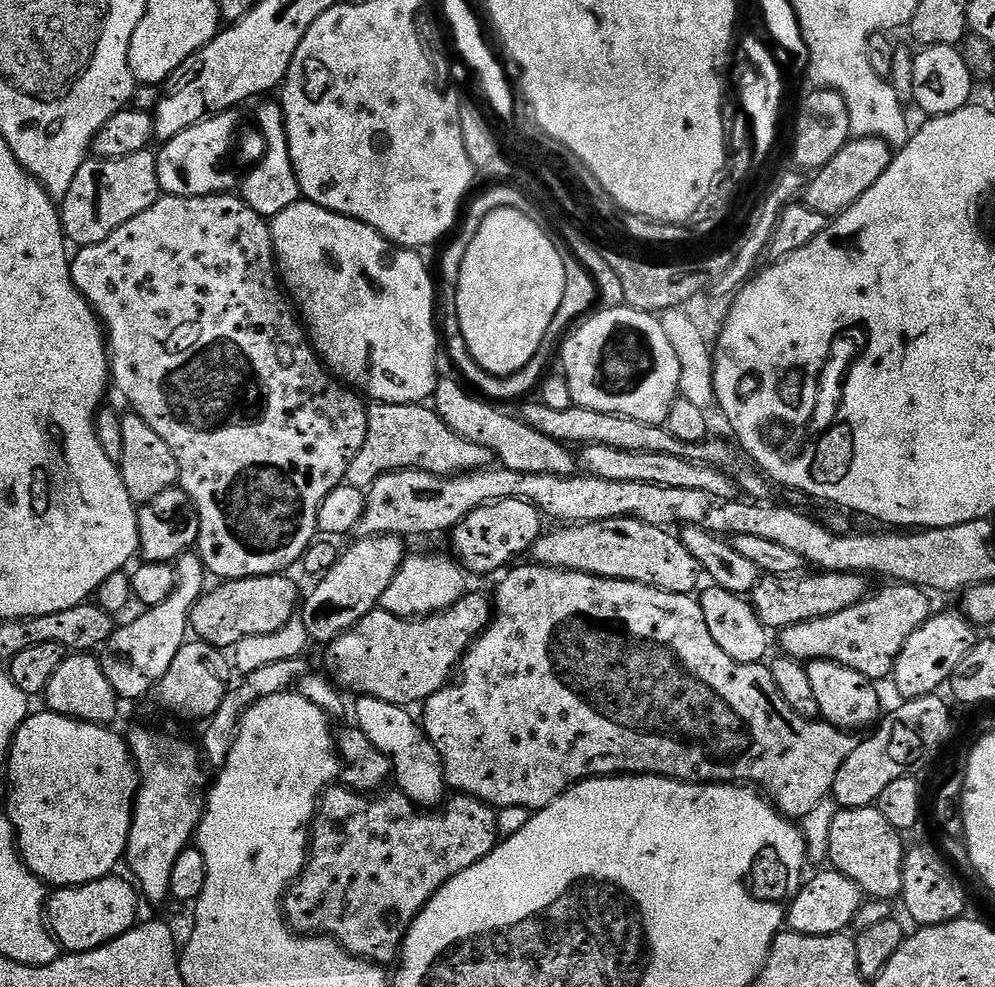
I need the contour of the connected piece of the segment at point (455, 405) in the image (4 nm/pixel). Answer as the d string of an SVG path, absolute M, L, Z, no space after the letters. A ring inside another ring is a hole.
M441 379L437 383L434 397L436 413L442 422L446 422L446 426L450 426L450 430L454 430L454 434L470 442L478 442L478 446L486 446L486 450L490 450L493 457L510 470L518 470L522 474L577 475L577 457L573 453L571 456L568 453L571 451L565 445L554 438L546 438L546 434L534 430L519 415L507 416L499 412L495 403L473 394L459 379L456 380Z

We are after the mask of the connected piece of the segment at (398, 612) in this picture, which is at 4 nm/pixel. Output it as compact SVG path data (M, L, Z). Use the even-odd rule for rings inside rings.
M409 555L398 570L394 582L386 586L386 594L382 594L379 607L387 608L390 614L405 618L423 618L437 612L445 612L466 595L464 576L466 577L465 569L455 559Z

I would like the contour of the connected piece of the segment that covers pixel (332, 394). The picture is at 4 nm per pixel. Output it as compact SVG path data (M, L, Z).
M164 194L154 202L154 206L150 206L150 210L142 210L138 218L130 218L130 222L118 226L118 230L114 230L110 238L80 248L77 253L70 260L72 284L87 298L104 326L111 383L132 403L131 411L140 416L142 422L146 422L146 426L150 426L150 430L154 430L154 434L158 434L158 438L166 442L166 446L170 446L180 467L179 487L196 504L196 513L200 519L198 555L205 569L211 575L213 572L220 576L216 578L221 581L226 581L284 574L289 571L291 564L299 565L303 561L305 550L317 539L316 519L326 494L345 483L350 462L354 462L358 450L362 450L362 442L366 442L368 410L365 401L355 391L345 387L324 367L294 308L292 313L292 308L288 305L289 297L278 279L276 251L272 249L269 221L259 216L236 194Z

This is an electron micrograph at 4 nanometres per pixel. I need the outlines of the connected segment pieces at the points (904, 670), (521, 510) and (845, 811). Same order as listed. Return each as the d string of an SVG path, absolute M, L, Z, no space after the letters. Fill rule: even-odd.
M959 611L940 612L929 616L928 620L918 630L914 630L914 634L910 634L910 638L906 638L906 646L898 654L896 659L896 667L893 668L890 677L891 683L896 683L896 688L901 692L904 700L917 700L920 696L930 696L939 693L940 687L947 685L952 678L953 670L958 666L958 662L962 662L962 658L966 658L966 654L970 654L970 650L976 645L978 639L977 629L971 622L964 617Z
M494 500L483 504L481 508L466 514L466 518L462 518L462 522L452 529L450 539L456 551L455 559L469 573L477 572L480 576L488 576L499 568L507 569L531 553L542 535L540 520L542 513L525 500Z
M874 806L840 808L830 826L830 850L827 863L860 887L865 897L873 900L895 901L902 891L902 866L906 844Z

